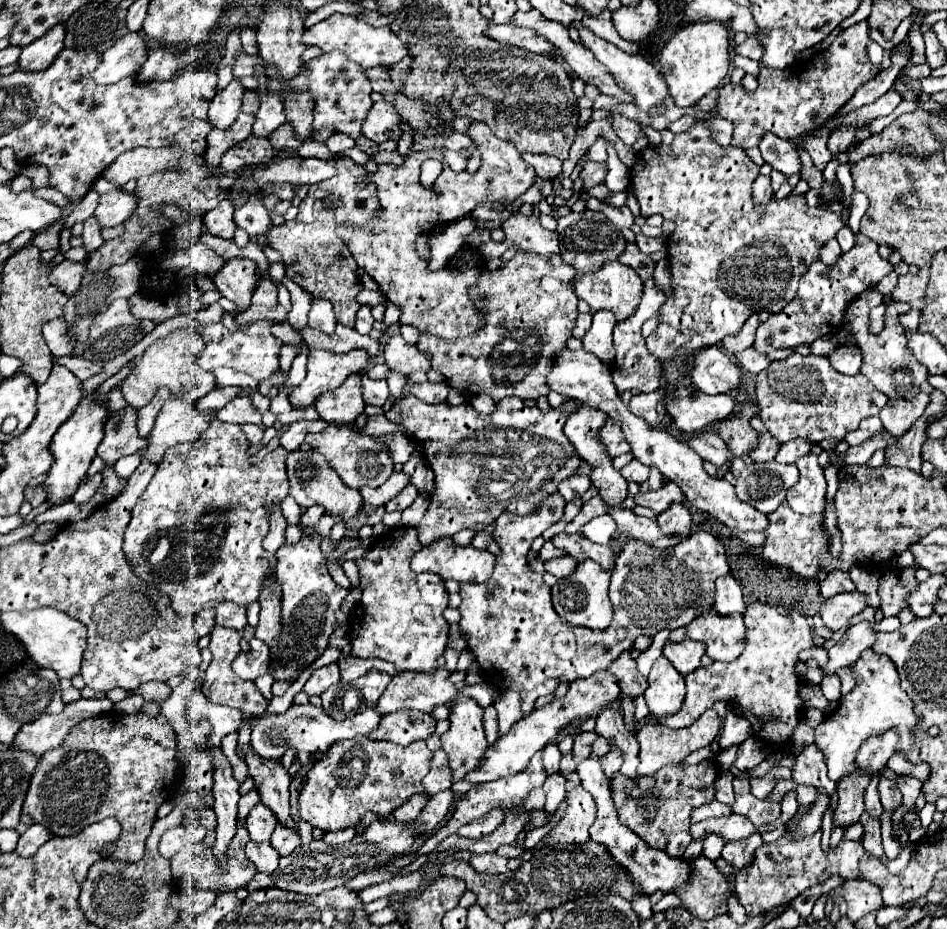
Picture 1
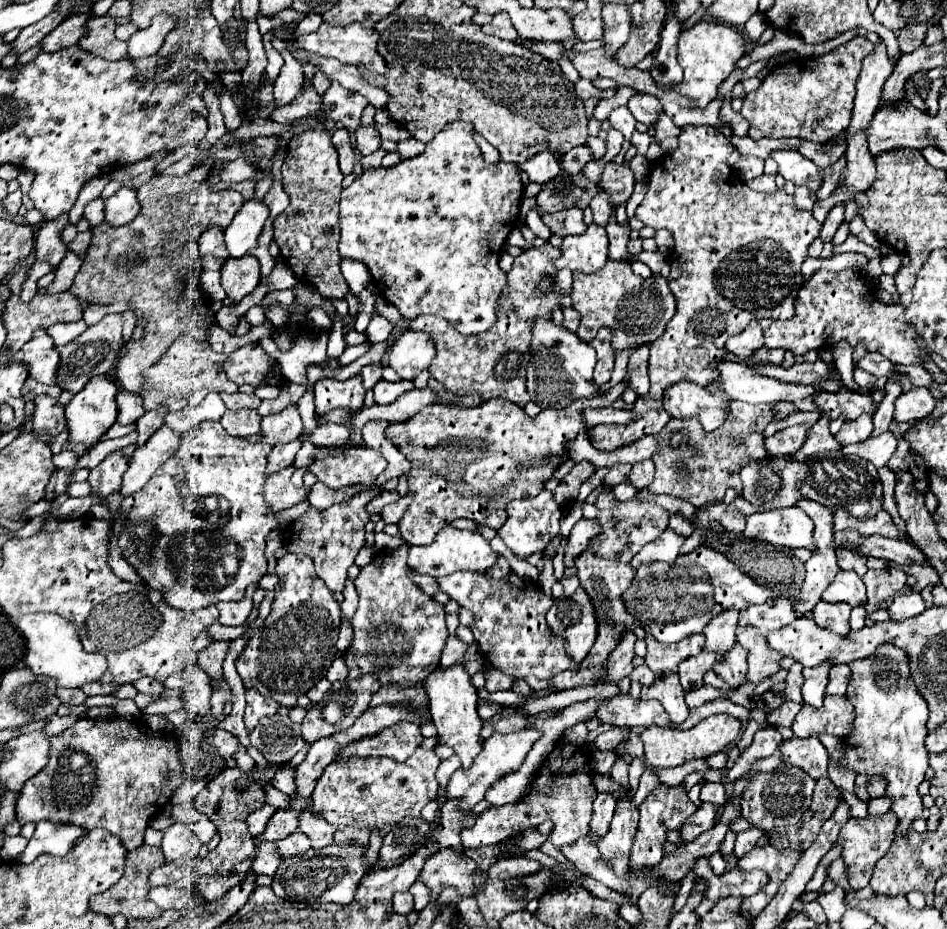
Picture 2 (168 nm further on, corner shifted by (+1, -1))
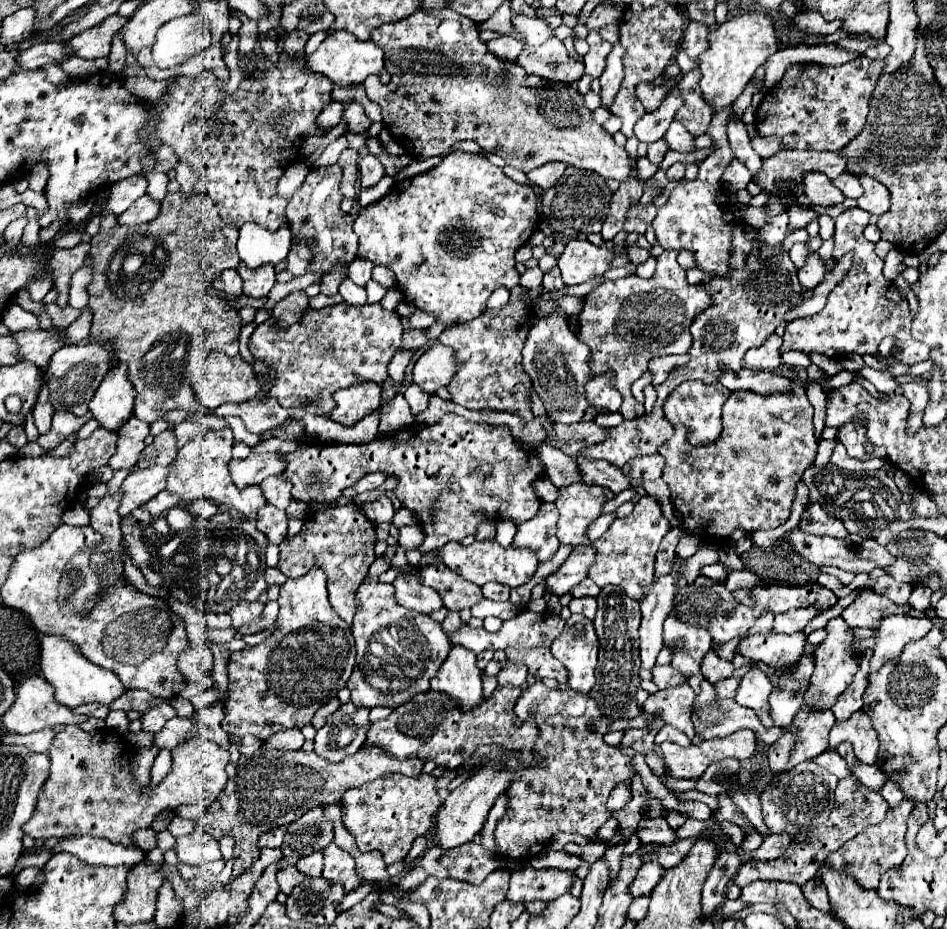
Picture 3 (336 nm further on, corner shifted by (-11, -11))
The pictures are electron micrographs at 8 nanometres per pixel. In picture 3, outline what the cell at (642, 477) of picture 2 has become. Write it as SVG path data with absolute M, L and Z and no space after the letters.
M651 454L651 456L633 458L631 462L627 462L623 466L623 470L629 478L635 478L635 480L657 480L657 478L661 478L663 466L665 466L663 456Z

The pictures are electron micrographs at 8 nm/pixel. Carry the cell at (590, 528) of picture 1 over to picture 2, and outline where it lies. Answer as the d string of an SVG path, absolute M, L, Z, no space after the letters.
M583 518L573 526L573 530L567 538L567 546L565 546L565 558L563 558L565 568L575 566L575 558L587 550L587 544L589 544L591 536L595 536L595 532L599 532L599 524L595 524L595 520Z

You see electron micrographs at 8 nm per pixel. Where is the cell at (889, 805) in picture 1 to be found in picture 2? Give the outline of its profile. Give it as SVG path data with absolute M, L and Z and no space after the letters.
M869 776L867 792L869 792L871 798L877 798L877 796L885 794L885 786L887 786L887 782L883 780L883 776Z

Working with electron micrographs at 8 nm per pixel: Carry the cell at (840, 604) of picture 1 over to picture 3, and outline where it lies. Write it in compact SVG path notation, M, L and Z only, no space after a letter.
M837 616L831 618L825 626L827 638L815 648L815 672L811 676L811 686L807 690L803 706L813 706L813 708L831 708L837 696L851 684L857 664L859 664L859 652L855 648L855 634L853 628L847 628L847 622Z

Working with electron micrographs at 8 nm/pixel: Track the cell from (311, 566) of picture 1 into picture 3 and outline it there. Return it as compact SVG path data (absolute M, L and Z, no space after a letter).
M319 568L309 570L303 578L289 578L281 586L279 594L279 624L273 634L257 646L247 646L245 650L233 652L229 660L229 698L225 702L225 718L221 722L223 730L229 734L245 736L253 734L261 740L269 738L271 734L287 728L303 728L311 722L315 710L329 702L329 698L337 696L337 692L347 684L353 664L355 664L355 642L351 628L335 610L331 610L327 588L325 588L325 574Z

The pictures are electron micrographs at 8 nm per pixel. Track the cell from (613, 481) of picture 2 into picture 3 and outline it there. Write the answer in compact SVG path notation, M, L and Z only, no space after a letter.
M579 458L577 464L579 464L579 470L583 474L583 482L587 482L587 484L605 486L613 494L619 494L621 490L633 488L631 478L627 478L621 468L611 466L609 462L603 462L603 460L593 460L593 462L587 460L585 462L583 458Z

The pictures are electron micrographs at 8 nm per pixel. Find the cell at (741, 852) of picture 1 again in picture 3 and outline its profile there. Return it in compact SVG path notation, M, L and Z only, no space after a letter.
M771 834L771 836L767 836L763 840L763 844L753 852L753 860L767 862L767 860L779 858L787 850L791 840L793 840L791 834Z

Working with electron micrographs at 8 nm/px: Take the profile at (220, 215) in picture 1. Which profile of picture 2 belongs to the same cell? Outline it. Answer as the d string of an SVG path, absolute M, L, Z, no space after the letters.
M209 228L207 232L203 232L201 242L199 242L199 254L201 256L215 256L221 264L229 258L227 256L227 248L223 242L223 230L221 228Z

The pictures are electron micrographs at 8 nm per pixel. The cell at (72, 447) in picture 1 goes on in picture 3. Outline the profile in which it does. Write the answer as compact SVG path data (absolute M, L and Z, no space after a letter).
M115 366L97 388L89 410L101 428L117 432L133 416L135 388L127 380L127 366Z

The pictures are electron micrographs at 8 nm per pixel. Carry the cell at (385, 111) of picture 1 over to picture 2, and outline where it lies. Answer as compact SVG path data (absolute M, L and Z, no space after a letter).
M361 126L355 130L355 148L361 156L373 154L379 150L379 134L373 126Z

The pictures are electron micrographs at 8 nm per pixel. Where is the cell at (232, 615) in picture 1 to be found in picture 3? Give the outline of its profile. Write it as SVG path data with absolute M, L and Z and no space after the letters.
M239 602L235 608L231 608L229 616L233 618L233 628L241 628L243 624L249 624L251 620L257 620L263 614L263 604L257 602Z

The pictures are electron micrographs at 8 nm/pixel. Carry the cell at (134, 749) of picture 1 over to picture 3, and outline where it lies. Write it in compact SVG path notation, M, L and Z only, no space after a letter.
M67 726L63 732L59 732L53 738L49 758L51 758L51 772L49 778L39 794L39 802L35 808L33 818L23 826L23 832L29 834L35 840L47 840L47 838L61 838L71 834L91 834L99 838L107 838L115 844L133 846L133 834L141 828L151 828L151 822L157 818L157 814L165 810L175 810L181 804L203 804L209 806L225 788L227 772L225 766L229 762L229 752L212 741L192 738L184 744L171 750L173 764L169 774L157 784L149 784L145 790L141 790L141 784L133 772L133 748L119 738L115 730L97 730L93 734L83 732L77 726Z

